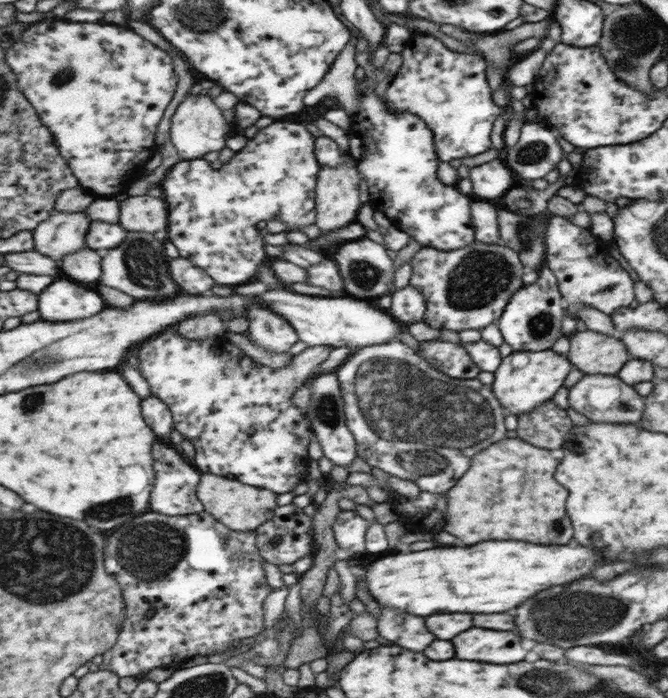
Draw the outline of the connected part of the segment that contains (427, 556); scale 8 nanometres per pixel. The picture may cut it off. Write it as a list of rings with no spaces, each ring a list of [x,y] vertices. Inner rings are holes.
[[[515,540],[479,542],[467,548],[429,548],[421,552],[391,554],[365,566],[365,590],[383,606],[415,616],[437,612],[505,612],[535,592],[553,584],[565,584],[587,572],[601,560],[583,546],[535,546]]]

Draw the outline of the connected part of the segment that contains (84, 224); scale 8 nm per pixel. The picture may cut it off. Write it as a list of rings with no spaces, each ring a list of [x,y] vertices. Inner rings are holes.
[[[53,210],[51,216],[33,231],[35,250],[61,263],[67,254],[86,247],[91,223],[87,212]]]

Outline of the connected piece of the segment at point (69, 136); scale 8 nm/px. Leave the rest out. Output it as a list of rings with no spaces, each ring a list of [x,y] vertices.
[[[43,22],[43,24],[29,28],[29,32],[25,32],[19,42],[15,42],[7,49],[7,62],[11,65],[11,69],[17,73],[19,89],[32,102],[32,106],[40,114],[41,121],[52,131],[61,154],[72,167],[80,186],[87,193],[95,195],[97,198],[114,198],[119,193],[125,192],[135,180],[143,177],[143,171],[147,170],[147,164],[157,150],[155,145],[157,126],[163,120],[165,112],[175,96],[175,90],[179,86],[179,76],[175,72],[173,58],[165,49],[161,50],[155,44],[151,44],[149,40],[145,40],[143,36],[139,36],[134,31],[131,32],[128,27],[125,30],[121,26],[105,26],[105,24],[91,24],[91,22]]]

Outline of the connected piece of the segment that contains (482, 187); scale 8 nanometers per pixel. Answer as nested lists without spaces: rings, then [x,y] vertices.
[[[493,160],[477,168],[471,168],[469,182],[471,182],[471,194],[483,200],[491,200],[507,192],[507,188],[511,186],[511,176],[509,170],[499,160]]]

